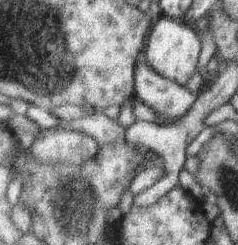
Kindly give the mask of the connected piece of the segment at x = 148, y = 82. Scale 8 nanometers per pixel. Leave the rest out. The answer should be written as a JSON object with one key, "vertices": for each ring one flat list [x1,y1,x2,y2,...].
{"vertices":[[141,51,135,65,136,98,150,107,163,123,171,123,173,119,183,118,197,101,199,93,188,91,183,85,163,77,151,67,147,61,146,51]]}

